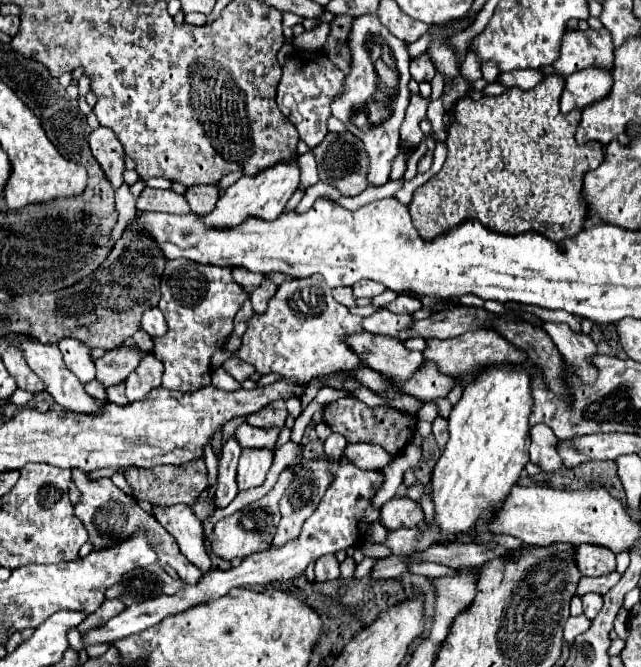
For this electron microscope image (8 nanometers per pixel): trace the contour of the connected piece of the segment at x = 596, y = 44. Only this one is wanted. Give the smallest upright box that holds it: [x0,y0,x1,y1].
[553,28,615,76]

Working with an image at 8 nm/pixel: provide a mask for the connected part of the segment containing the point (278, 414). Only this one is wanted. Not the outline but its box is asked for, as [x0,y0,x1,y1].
[245,402,287,428]

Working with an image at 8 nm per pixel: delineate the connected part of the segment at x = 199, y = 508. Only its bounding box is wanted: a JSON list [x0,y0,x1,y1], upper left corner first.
[193,500,215,520]

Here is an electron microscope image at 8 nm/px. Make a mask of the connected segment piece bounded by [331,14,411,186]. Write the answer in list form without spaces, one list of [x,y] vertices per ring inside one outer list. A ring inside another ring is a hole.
[[[365,14],[353,20],[351,26],[351,74],[345,78],[345,88],[339,98],[331,104],[331,112],[335,118],[339,118],[351,134],[355,134],[369,156],[369,170],[367,170],[367,182],[369,186],[383,186],[391,172],[391,158],[399,152],[399,126],[405,118],[405,110],[409,106],[411,92],[407,88],[411,76],[409,76],[409,54],[407,46],[399,42],[377,18],[377,14]],[[377,62],[385,68],[385,72],[379,72]],[[355,114],[367,116],[367,122],[357,128],[351,118]]]

